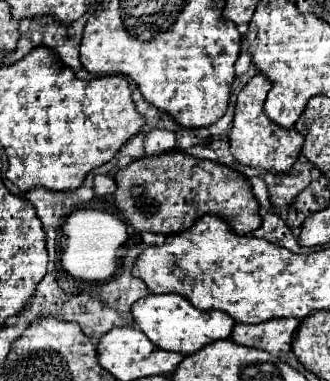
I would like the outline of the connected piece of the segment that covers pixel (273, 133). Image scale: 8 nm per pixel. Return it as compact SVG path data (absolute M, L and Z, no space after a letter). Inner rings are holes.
M258 74L238 94L232 132L230 132L230 152L240 164L248 164L262 170L286 172L298 160L298 154L304 144L304 136L298 134L294 128L286 130L286 128L280 128L276 122L270 122L270 118L262 110L262 104L270 88L272 88L272 82L264 78L264 74Z

